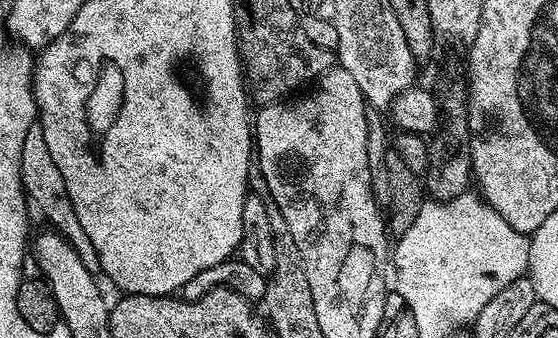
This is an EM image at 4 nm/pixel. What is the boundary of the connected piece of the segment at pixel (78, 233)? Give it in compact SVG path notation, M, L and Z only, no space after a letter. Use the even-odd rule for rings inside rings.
M38 122L31 126L30 131L26 134L26 139L23 141L20 171L22 172L25 195L35 206L35 209L37 206L43 216L53 225L51 227L67 239L69 246L76 251L86 270L93 276L99 275L101 262L98 260L98 254L94 249L94 244L90 243L89 236L83 231L78 216L75 215L74 206L65 192L65 181L62 179L57 164L51 159L50 148L46 145L46 138Z

